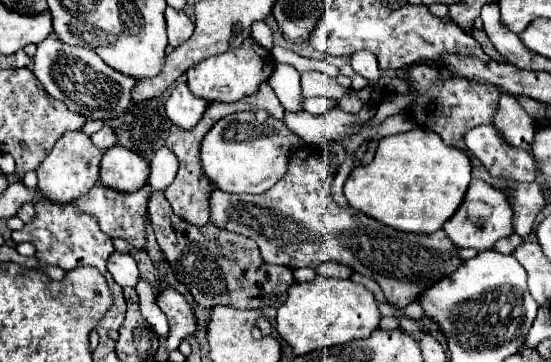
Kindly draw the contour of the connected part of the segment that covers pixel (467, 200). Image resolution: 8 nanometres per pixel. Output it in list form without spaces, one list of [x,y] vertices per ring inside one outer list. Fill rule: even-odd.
[[[473,177],[471,183],[469,183],[467,193],[463,197],[463,203],[459,205],[459,209],[455,211],[455,215],[445,221],[443,231],[447,233],[447,237],[457,247],[473,247],[477,251],[493,249],[493,245],[495,245],[497,239],[509,237],[513,233],[513,207],[511,207],[511,203],[507,203],[507,193],[503,189],[493,187],[491,183],[487,183],[483,179]],[[481,203],[485,203],[491,209],[489,217],[483,215]]]

